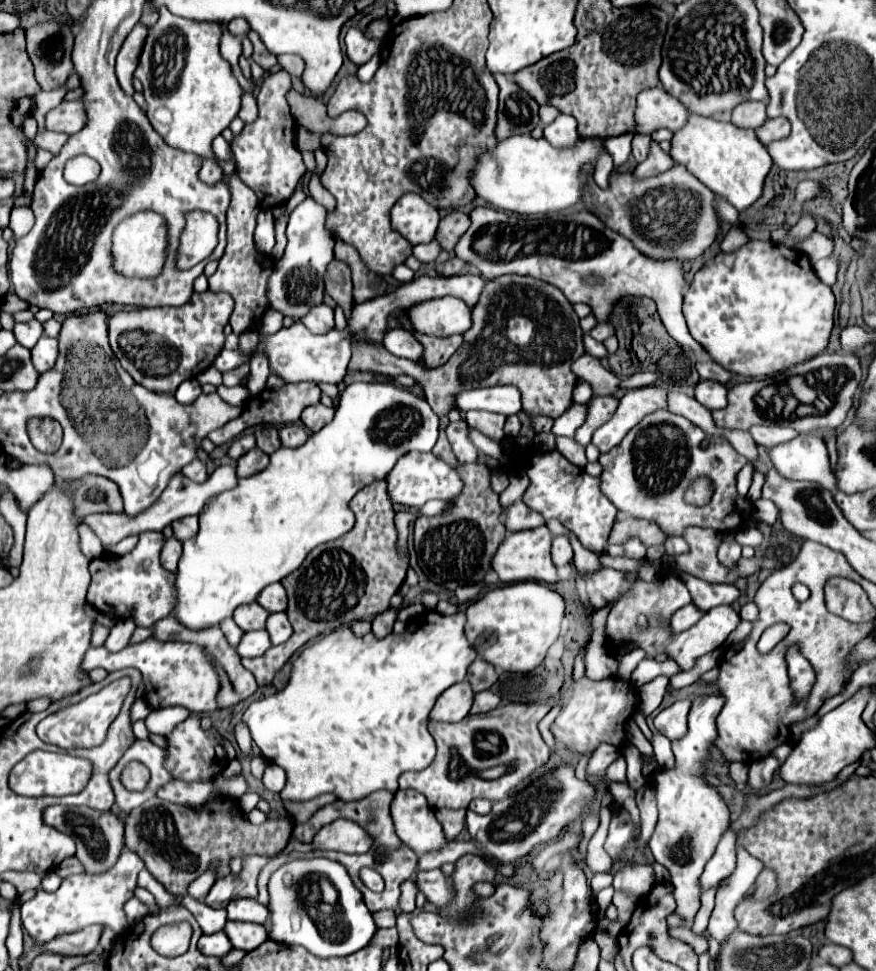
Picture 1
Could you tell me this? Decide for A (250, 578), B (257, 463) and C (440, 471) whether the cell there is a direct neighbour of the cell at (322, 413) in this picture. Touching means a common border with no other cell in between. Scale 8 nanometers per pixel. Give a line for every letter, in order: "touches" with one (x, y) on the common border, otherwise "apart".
A: touches (325, 424)
B: apart
C: apart

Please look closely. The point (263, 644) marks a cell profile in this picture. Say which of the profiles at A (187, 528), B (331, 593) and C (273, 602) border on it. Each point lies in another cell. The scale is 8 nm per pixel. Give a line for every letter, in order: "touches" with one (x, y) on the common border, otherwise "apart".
A: apart
B: touches (258, 656)
C: apart

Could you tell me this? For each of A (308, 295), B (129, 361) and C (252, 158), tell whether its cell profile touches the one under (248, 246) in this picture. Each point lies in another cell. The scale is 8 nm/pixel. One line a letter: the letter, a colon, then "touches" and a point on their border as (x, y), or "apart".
A: touches (267, 286)
B: touches (230, 296)
C: touches (250, 188)

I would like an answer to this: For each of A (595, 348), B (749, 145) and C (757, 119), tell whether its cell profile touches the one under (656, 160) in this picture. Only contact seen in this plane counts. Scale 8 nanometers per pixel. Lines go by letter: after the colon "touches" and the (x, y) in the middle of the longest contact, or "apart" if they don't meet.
A: apart
B: touches (672, 158)
C: apart

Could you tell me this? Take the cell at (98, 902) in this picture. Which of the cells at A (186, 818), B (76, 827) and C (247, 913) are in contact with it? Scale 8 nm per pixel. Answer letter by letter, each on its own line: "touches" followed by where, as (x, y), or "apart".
A: touches (136, 854)
B: touches (105, 870)
C: apart

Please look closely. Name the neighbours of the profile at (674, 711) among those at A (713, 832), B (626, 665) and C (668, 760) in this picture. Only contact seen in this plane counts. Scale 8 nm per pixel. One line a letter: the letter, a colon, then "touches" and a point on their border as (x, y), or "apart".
A: touches (687, 724)
B: apart
C: touches (665, 736)

